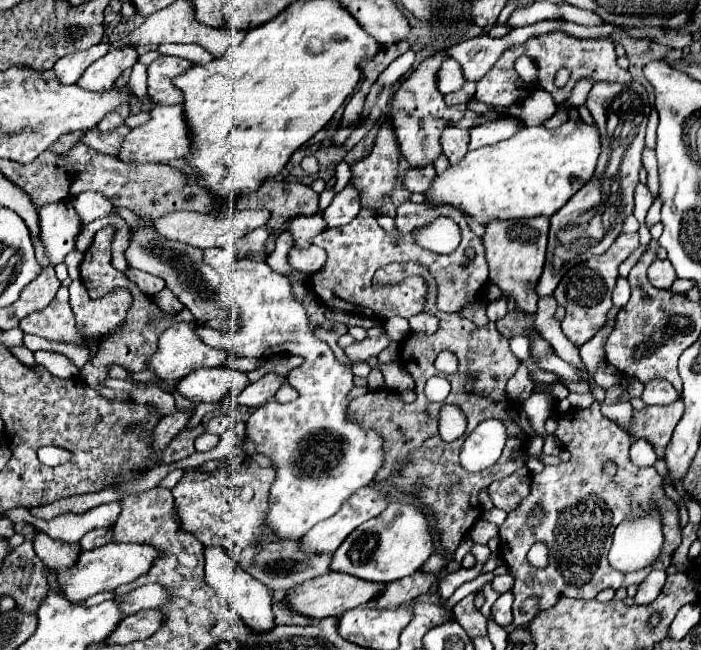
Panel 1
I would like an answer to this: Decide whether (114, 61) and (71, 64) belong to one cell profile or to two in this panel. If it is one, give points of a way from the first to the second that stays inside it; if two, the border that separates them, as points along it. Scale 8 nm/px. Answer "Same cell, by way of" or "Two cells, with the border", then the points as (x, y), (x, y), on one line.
Two cells, with the border (77, 84), (82, 73), (94, 61), (98, 61), (98, 59), (107, 55), (110, 50)

